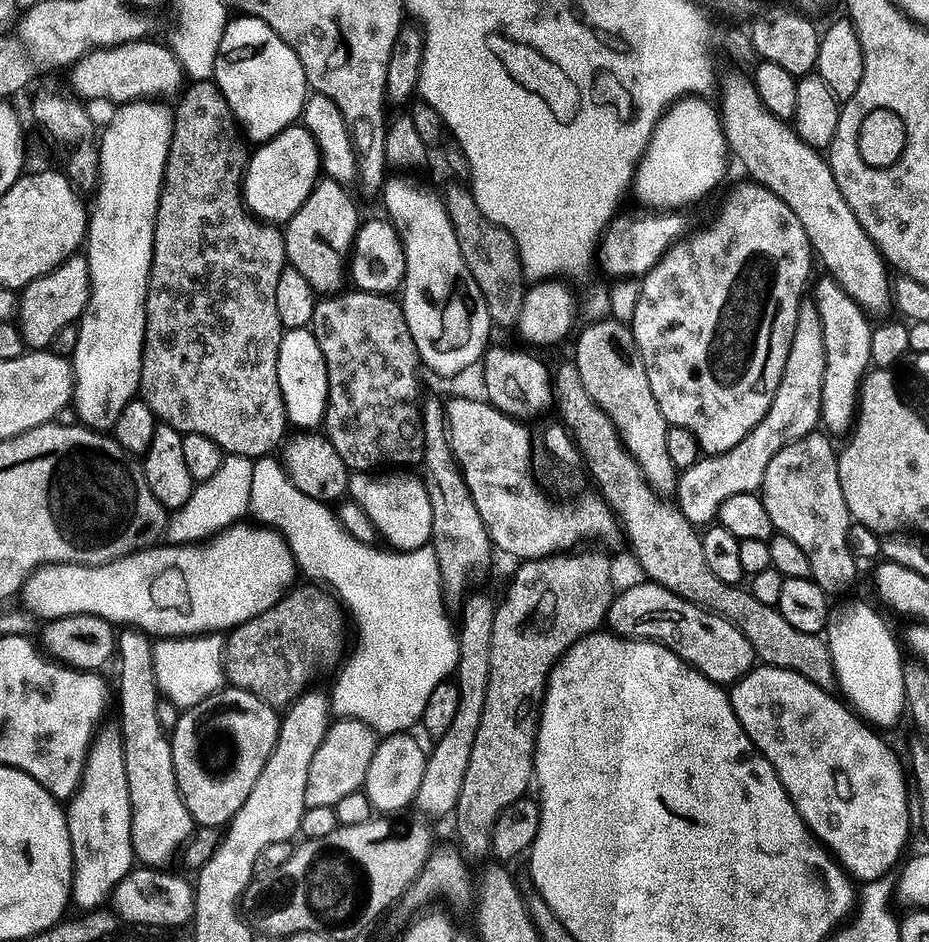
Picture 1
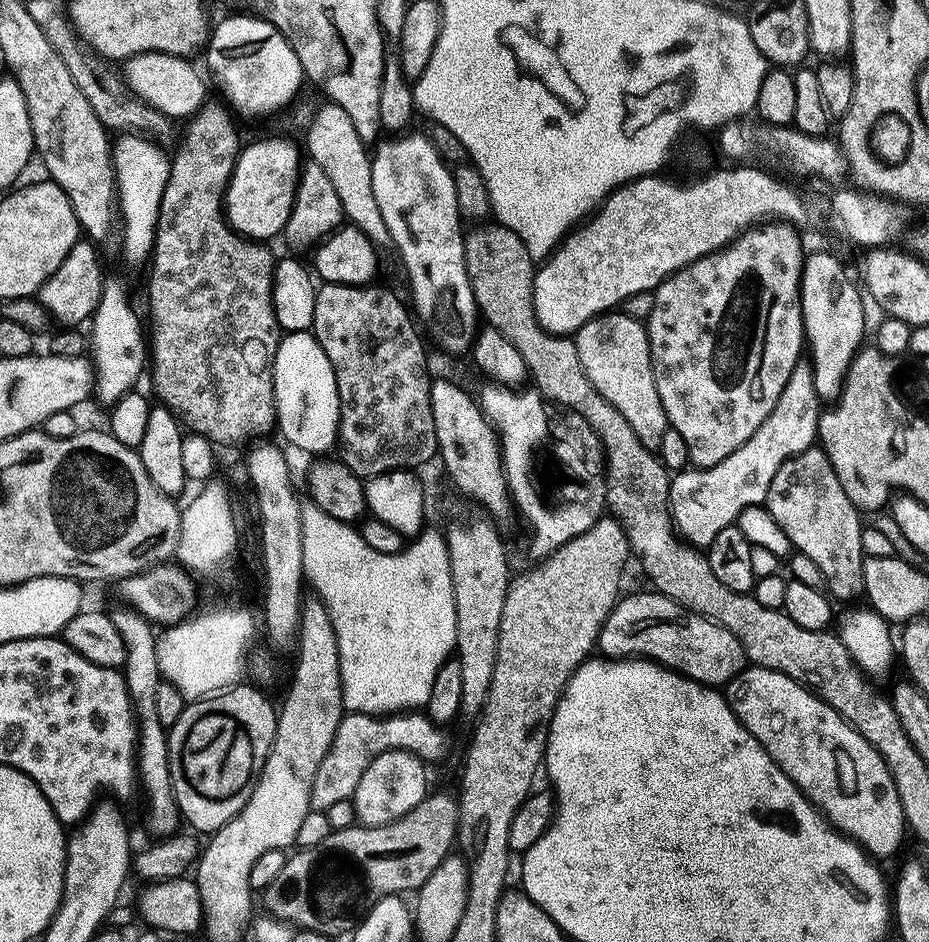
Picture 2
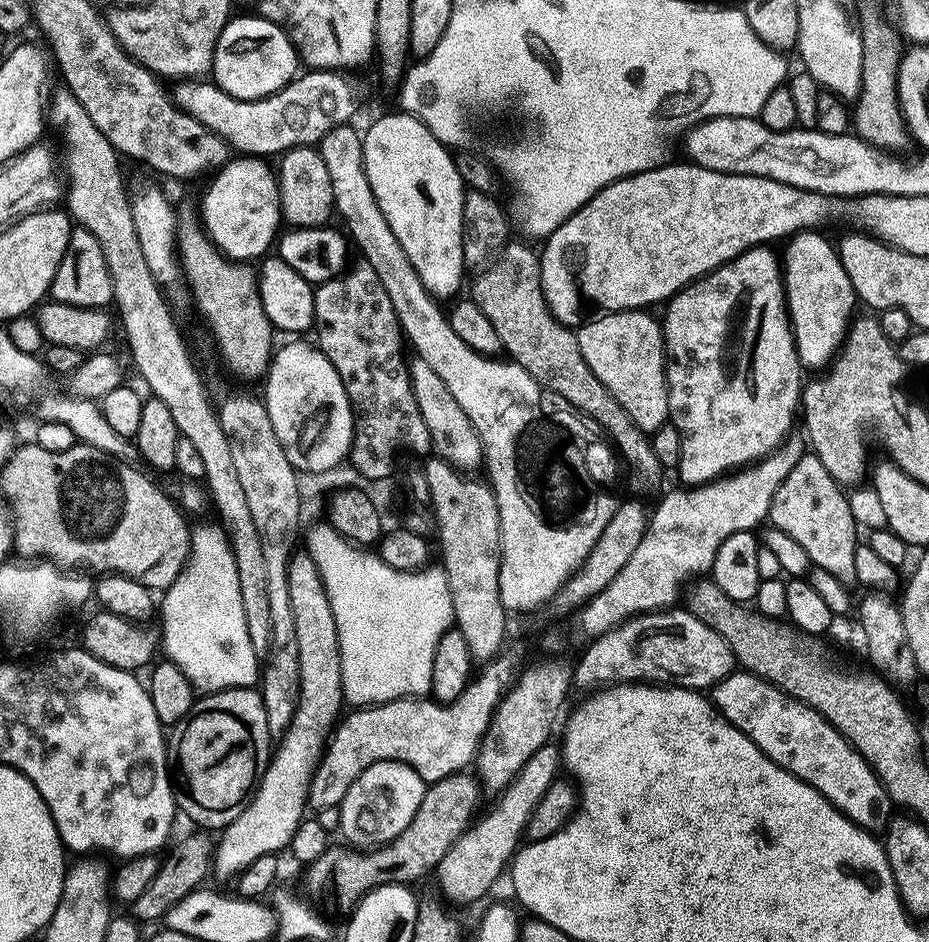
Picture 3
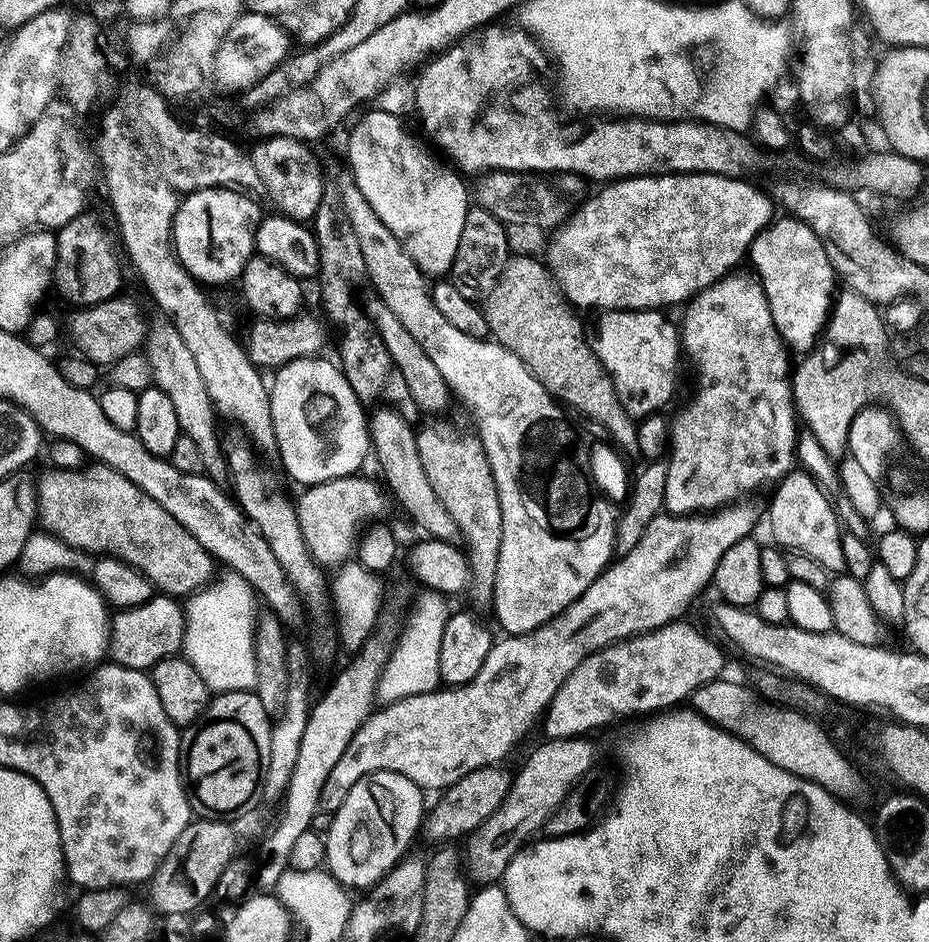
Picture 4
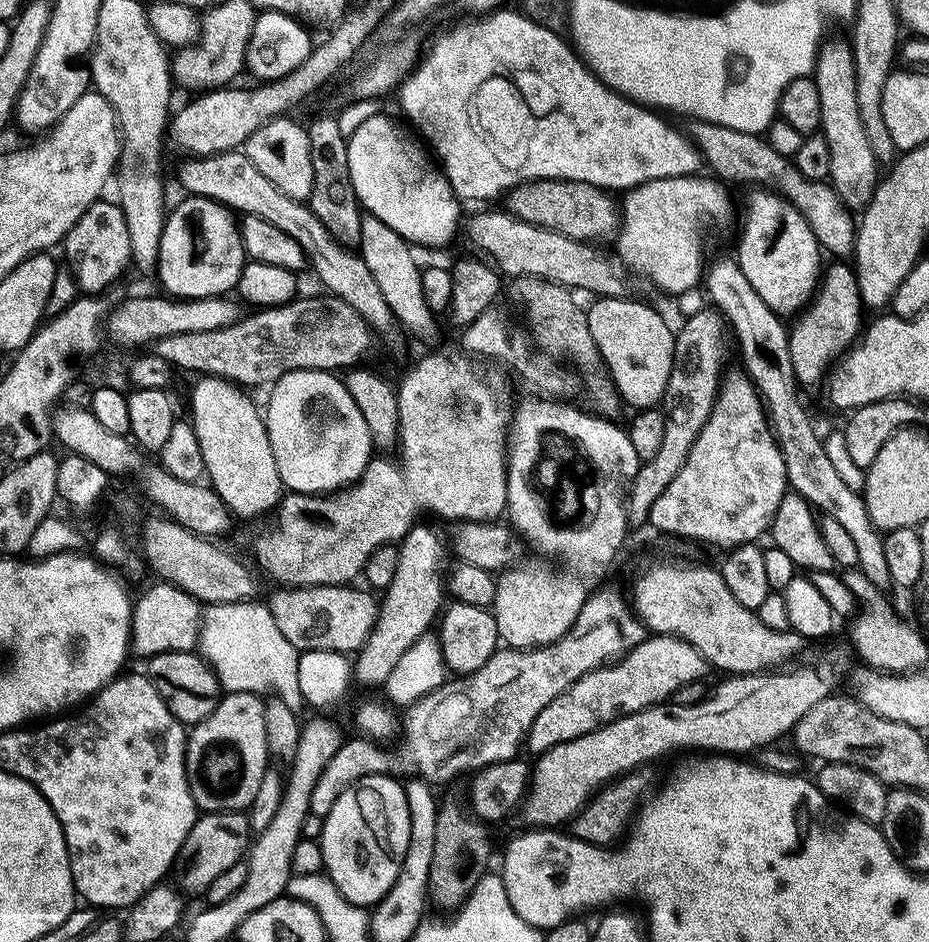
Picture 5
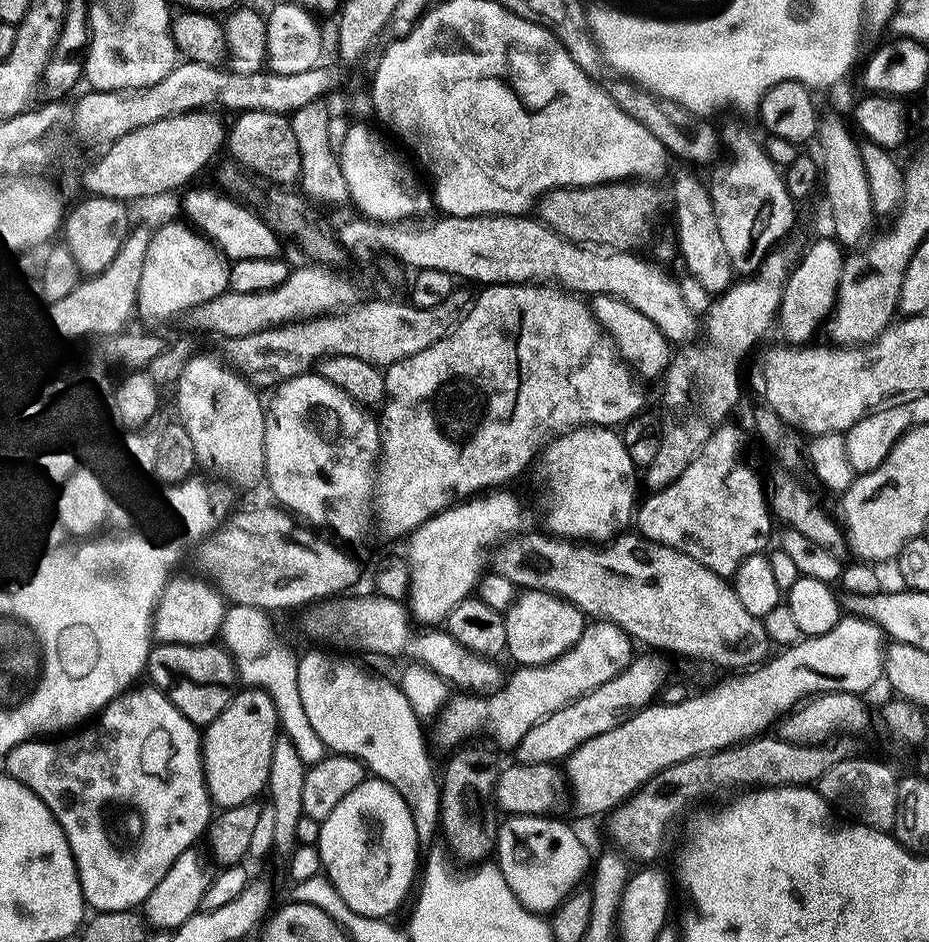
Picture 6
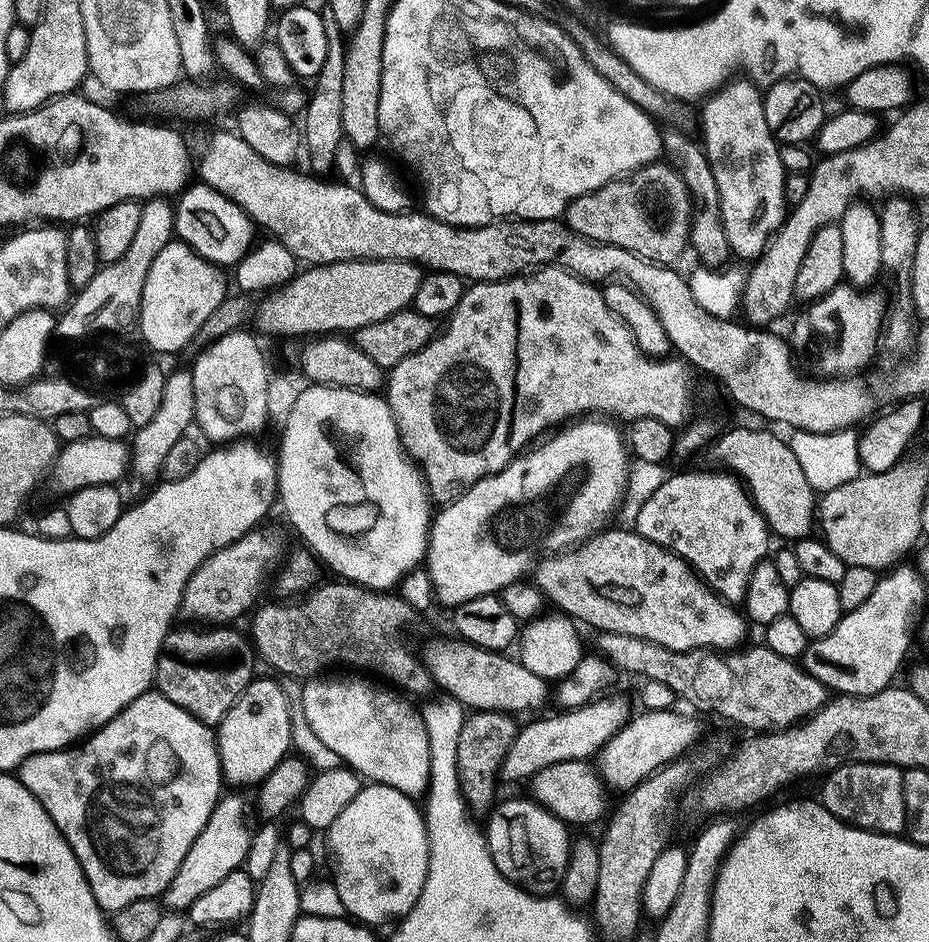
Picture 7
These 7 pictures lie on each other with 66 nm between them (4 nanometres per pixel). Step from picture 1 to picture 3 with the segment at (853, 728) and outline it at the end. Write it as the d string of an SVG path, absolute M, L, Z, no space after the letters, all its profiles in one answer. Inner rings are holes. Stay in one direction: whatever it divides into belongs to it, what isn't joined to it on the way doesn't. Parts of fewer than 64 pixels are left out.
M743 670L733 672L721 684L716 685L711 689L710 696L716 709L735 728L745 732L758 746L758 750L762 750L762 754L770 757L782 770L794 774L794 778L818 790L818 794L822 794L822 798L829 800L847 820L853 820L860 828L887 829L888 821L894 812L888 789L882 786L878 774L869 766L863 754L857 752L851 742L832 723L818 715L810 705L786 695L781 688L776 688L770 681Z

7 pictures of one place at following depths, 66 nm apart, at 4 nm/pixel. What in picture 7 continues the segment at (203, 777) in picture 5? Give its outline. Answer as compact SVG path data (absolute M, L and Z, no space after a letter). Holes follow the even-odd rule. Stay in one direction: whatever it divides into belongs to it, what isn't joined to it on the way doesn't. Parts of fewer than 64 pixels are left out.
M257 678L241 694L239 702L218 726L220 765L224 779L233 789L244 790L251 784L260 786L273 770L293 751L292 745L292 705L288 700L281 681Z

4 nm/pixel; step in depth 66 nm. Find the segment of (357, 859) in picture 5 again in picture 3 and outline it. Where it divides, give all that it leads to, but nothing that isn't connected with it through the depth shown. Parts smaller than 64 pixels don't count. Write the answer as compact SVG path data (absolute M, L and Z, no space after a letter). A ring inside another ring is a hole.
M378 762L370 766L370 770L366 770L366 774L362 774L362 778L354 782L354 786L350 786L344 803L339 807L342 814L339 835L345 836L349 840L345 841L356 850L375 850L393 844L408 829L410 822L414 822L428 790L429 785L425 784L422 777L402 762Z

